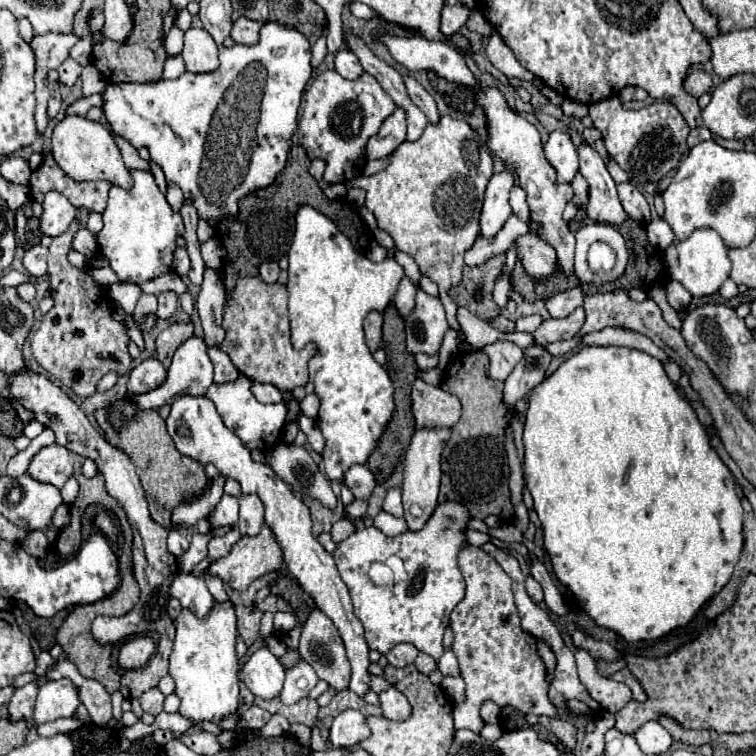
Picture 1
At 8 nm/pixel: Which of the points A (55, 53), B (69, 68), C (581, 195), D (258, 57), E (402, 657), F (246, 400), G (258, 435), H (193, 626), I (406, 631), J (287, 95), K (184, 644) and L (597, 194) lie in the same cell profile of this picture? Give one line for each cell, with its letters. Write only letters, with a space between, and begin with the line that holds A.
A
B
C
D J
E
F G
H K
I
L

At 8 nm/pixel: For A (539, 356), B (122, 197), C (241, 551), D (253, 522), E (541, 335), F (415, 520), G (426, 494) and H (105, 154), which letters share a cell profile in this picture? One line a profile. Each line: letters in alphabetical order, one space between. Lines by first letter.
A
B
C
D
E
F G
H

